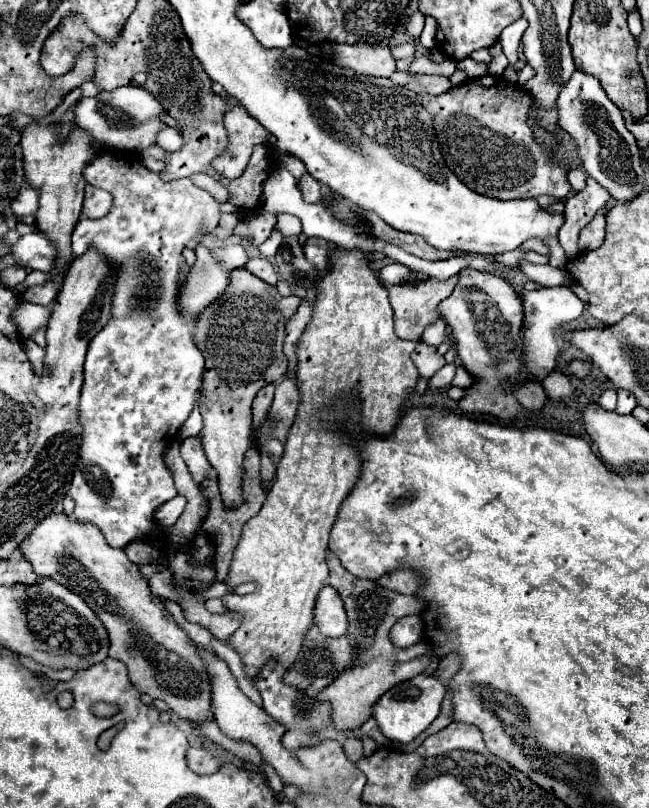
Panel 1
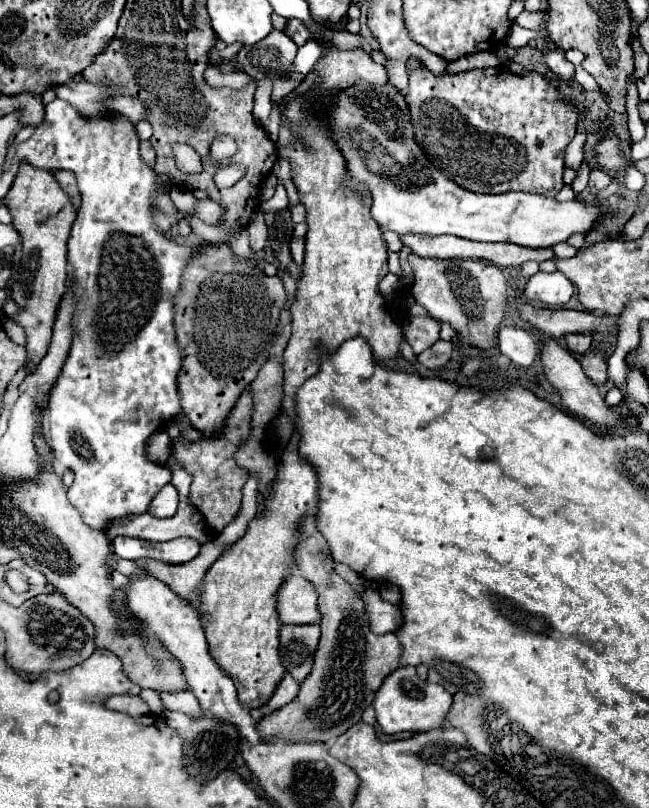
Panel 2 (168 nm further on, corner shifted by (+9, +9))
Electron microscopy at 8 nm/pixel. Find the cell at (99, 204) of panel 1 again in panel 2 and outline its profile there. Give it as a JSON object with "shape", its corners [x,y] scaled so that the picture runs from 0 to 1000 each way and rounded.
{"shape":[[[82,210],[82,218],[85,218],[85,223],[91,225],[91,230],[106,240],[109,252],[112,252],[116,257],[122,257],[122,252],[125,252],[125,243],[122,243],[122,235],[119,235],[116,215],[109,215],[106,210]]]}

